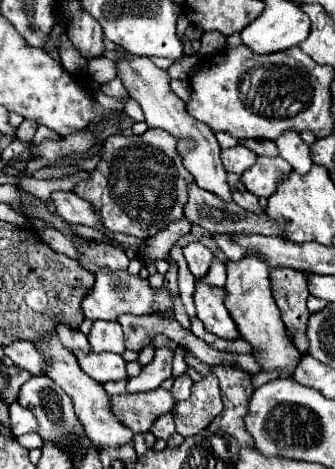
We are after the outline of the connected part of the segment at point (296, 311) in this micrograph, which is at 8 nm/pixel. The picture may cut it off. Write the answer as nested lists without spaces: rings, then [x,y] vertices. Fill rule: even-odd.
[[[280,267],[276,275],[270,275],[270,281],[272,295],[282,311],[282,321],[286,329],[294,331],[294,345],[304,355],[308,351],[306,323],[310,317],[310,311],[306,307],[306,299],[310,295],[306,287],[306,275],[296,269]]]

